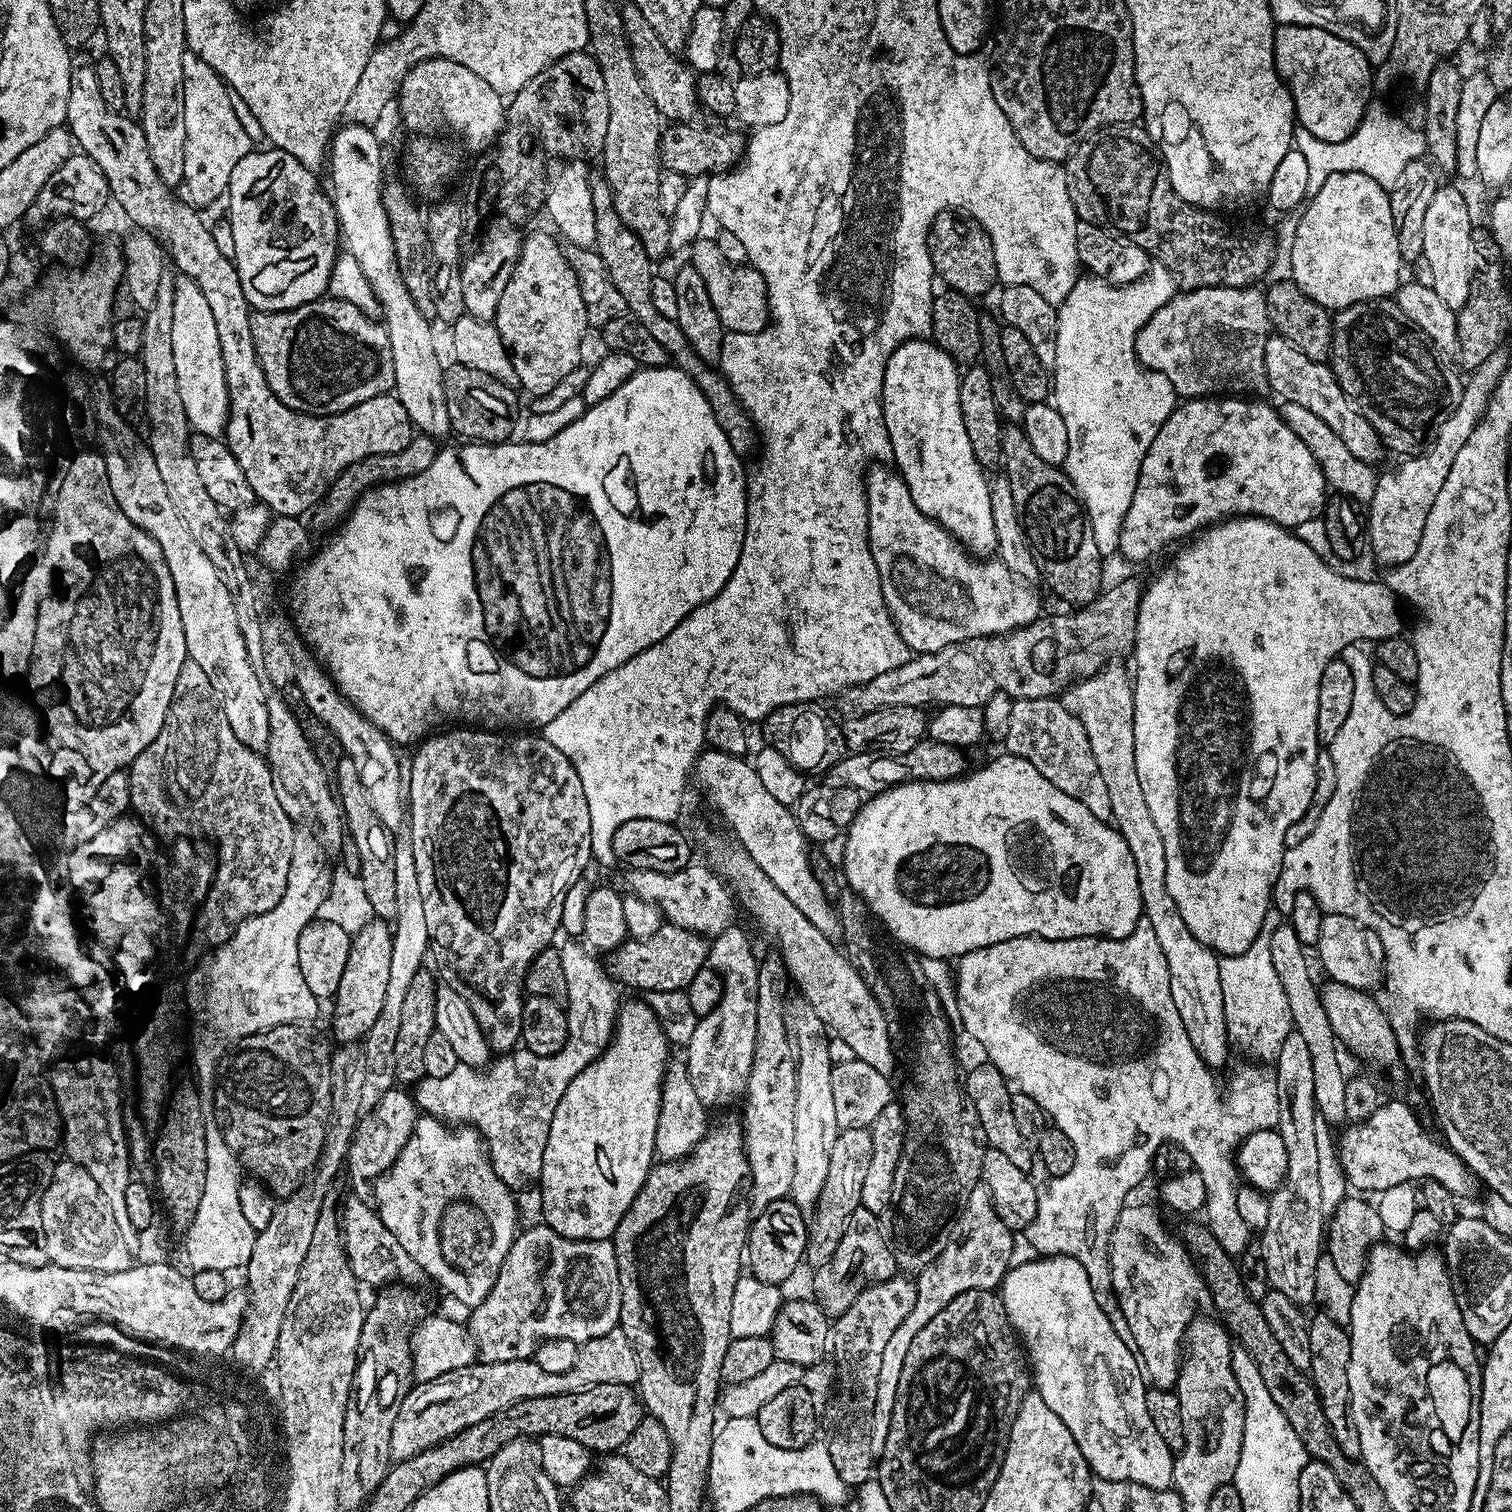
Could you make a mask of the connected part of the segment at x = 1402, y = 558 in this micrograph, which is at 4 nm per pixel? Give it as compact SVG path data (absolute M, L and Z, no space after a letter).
M1501 350L1490 354L1482 366L1471 373L1472 376L1464 384L1464 393L1454 411L1438 425L1434 439L1423 450L1409 455L1397 468L1389 472L1381 471L1376 477L1374 498L1366 505L1366 544L1384 564L1407 565L1418 550L1418 542L1422 542L1422 530L1426 526L1426 514L1430 514L1430 506L1434 506L1434 498L1438 498L1438 490L1446 482L1446 474L1450 474L1450 466L1454 466L1454 458L1458 450L1466 446L1466 438L1474 434L1474 426L1484 417L1484 408L1500 383L1500 376L1510 362L1507 351Z

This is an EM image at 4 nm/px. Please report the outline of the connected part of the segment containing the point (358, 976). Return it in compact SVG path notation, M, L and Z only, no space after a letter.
M376 918L360 933L352 936L350 958L346 960L346 970L342 970L342 982L338 982L338 990L331 1005L332 1012L336 1015L332 1020L332 1036L337 1045L363 1041L370 1026L374 1026L378 1013L382 1011L386 986L390 983L392 934L393 929L385 921Z

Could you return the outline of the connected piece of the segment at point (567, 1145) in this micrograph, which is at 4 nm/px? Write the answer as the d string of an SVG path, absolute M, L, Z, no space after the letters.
M621 1003L616 1014L616 1030L612 1037L612 1043L609 1044L599 1059L595 1060L570 1086L566 1086L566 1094L558 1102L558 1106L552 1112L552 1121L550 1122L550 1138L546 1142L546 1154L542 1154L542 1166L538 1170L540 1176L540 1200L544 1203L543 1223L549 1228L555 1230L560 1236L565 1236L571 1240L607 1240L616 1233L618 1222L630 1210L634 1198L646 1182L648 1172L652 1169L654 1157L656 1156L656 1147L654 1146L654 1134L658 1130L658 1110L660 1109L660 1087L664 1081L664 1069L670 1059L670 1045L668 1043L668 1034L664 1030L663 1024L652 1013L647 1003L628 1004Z

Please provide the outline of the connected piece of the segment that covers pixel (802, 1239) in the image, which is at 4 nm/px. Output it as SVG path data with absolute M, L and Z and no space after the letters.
M790 1198L775 1200L755 1213L748 1229L746 1264L751 1275L762 1282L783 1285L796 1272L796 1267L804 1260L808 1245L809 1221L806 1213Z

